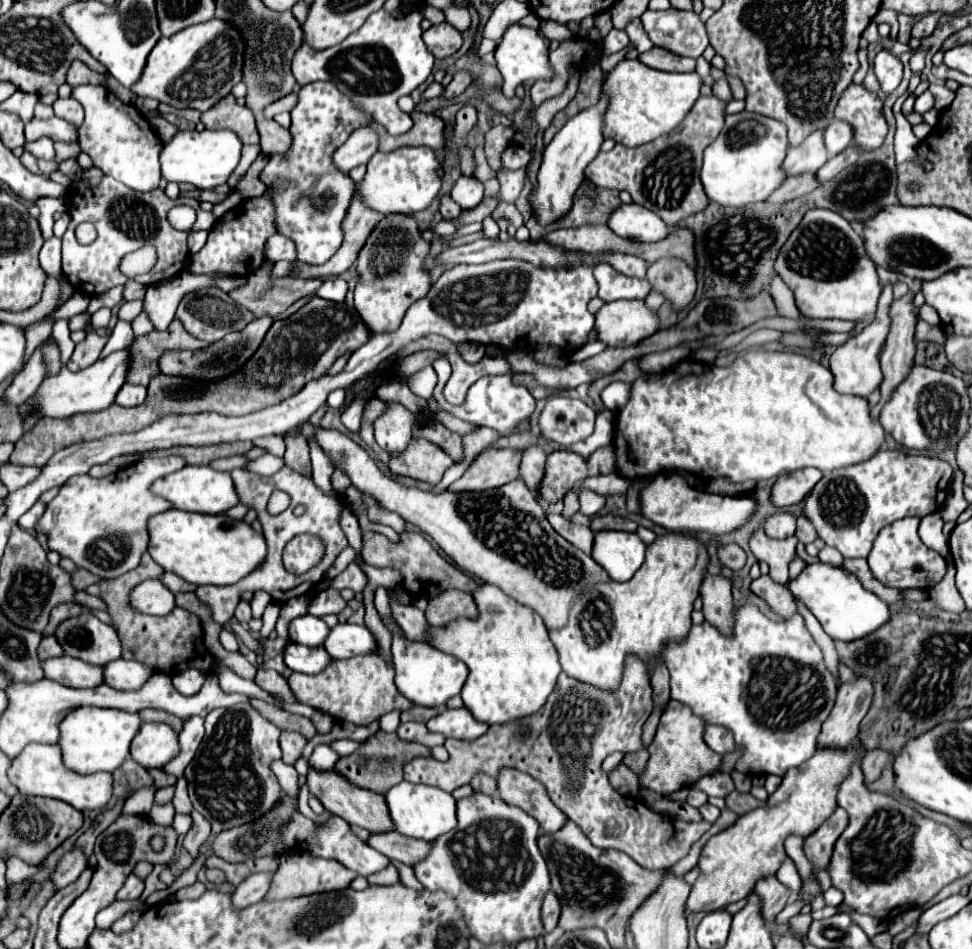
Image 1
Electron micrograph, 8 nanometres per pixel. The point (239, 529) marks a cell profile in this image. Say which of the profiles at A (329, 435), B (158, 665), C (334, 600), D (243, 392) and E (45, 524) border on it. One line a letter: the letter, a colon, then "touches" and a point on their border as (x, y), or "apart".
A: apart
B: touches (155, 561)
C: apart
D: apart
E: touches (146, 525)

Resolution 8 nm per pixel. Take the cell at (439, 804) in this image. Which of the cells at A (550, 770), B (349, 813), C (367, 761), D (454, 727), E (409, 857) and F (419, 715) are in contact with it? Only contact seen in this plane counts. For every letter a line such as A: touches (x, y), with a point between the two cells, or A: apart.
A: touches (427, 785)
B: touches (389, 812)
C: touches (394, 785)
D: apart
E: touches (413, 837)
F: apart

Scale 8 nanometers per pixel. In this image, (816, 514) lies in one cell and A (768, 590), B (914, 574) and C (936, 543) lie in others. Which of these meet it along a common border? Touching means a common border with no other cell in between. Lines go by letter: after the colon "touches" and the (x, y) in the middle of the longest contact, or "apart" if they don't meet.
A: apart
B: touches (885, 527)
C: touches (928, 514)

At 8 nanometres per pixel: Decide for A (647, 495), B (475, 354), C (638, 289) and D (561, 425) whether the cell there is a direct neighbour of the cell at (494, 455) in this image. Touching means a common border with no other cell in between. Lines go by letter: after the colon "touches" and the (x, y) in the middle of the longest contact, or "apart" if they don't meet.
A: apart
B: apart
C: apart
D: apart

